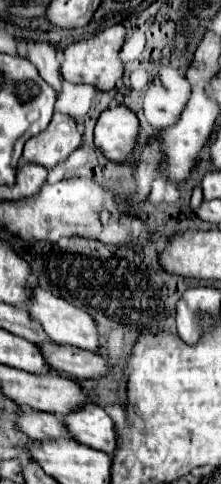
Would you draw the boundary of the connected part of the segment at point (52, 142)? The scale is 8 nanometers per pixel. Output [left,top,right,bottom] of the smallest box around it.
[24,112,80,168]

